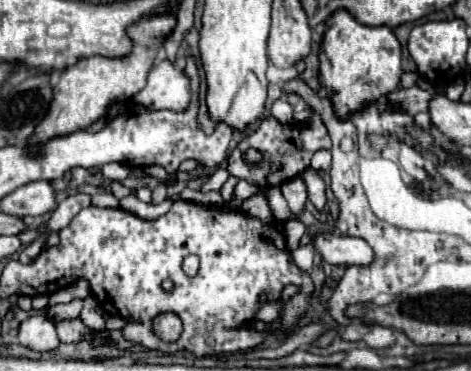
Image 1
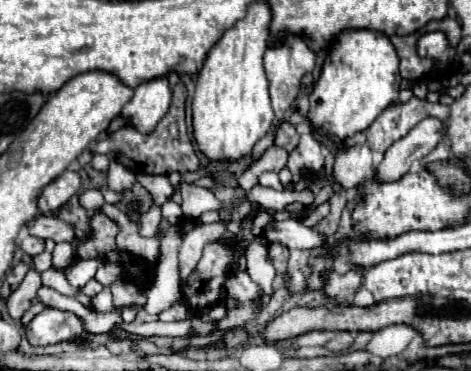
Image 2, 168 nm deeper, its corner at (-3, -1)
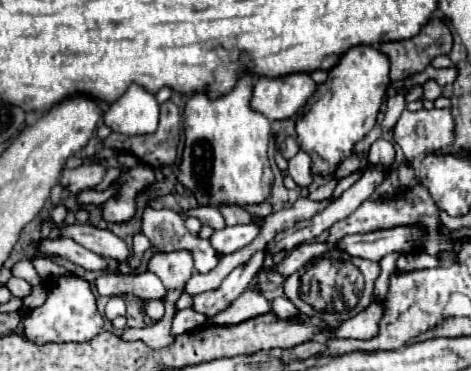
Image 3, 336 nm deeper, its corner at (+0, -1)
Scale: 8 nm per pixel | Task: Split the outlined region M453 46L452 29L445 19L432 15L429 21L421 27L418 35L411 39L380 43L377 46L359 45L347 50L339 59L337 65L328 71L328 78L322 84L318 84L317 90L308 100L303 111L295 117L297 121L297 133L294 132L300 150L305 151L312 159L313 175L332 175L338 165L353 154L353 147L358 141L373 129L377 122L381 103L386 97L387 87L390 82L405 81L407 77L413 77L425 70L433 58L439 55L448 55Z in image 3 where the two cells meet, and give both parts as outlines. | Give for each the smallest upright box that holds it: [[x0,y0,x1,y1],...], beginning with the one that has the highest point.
[[377,15,453,81],[294,45,390,176]]

